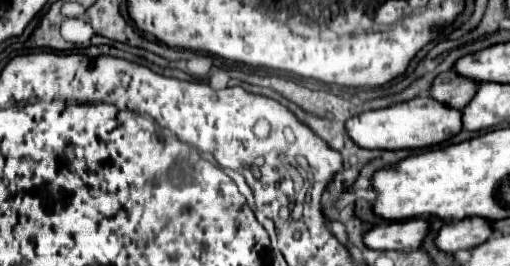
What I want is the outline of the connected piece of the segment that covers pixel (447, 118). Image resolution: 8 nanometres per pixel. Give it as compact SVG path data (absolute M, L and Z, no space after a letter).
M419 96L409 102L401 102L383 110L371 110L359 114L347 122L347 132L361 148L381 148L381 150L427 148L441 144L461 132L461 110L449 110L449 106L431 102L429 96Z

